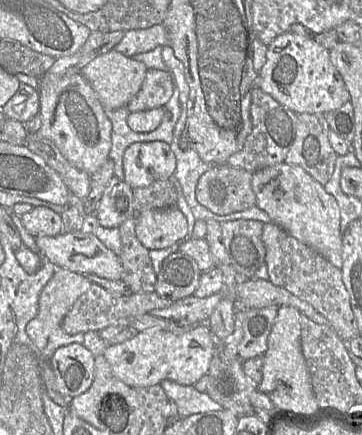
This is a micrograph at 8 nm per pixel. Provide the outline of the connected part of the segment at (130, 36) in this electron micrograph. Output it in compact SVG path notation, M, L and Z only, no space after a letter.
M163 24L126 31L120 43L113 49L126 57L133 57L136 54L148 52L159 45L169 45L167 31Z

